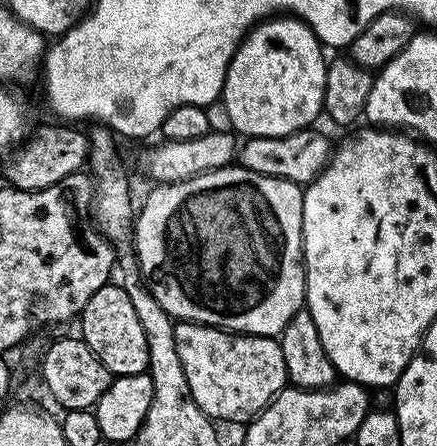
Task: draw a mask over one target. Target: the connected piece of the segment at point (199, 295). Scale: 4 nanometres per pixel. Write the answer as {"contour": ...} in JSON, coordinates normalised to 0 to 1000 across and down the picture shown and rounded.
{"contour":[[[526,368],[508,377],[508,381],[485,381],[471,390],[446,395],[437,404],[419,404],[416,408],[371,408],[348,419],[350,428],[332,444],[332,455],[320,455],[318,469],[309,480],[304,502],[304,561],[314,567],[314,596],[323,603],[323,619],[332,626],[332,639],[341,643],[341,655],[350,670],[364,682],[364,691],[373,691],[387,702],[387,711],[398,717],[419,722],[453,722],[467,731],[503,731],[510,740],[522,740],[535,749],[604,749],[609,753],[641,751],[643,738],[666,717],[666,709],[675,709],[698,686],[698,583],[689,567],[689,513],[693,511],[693,426],[677,408],[659,408],[645,399],[622,399],[620,395],[602,395],[593,386],[574,386],[565,377]]]}

